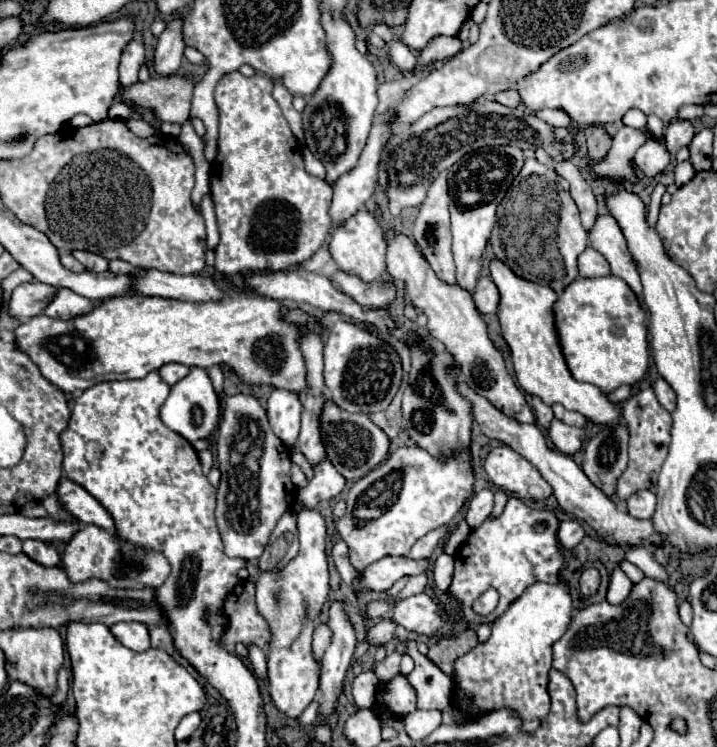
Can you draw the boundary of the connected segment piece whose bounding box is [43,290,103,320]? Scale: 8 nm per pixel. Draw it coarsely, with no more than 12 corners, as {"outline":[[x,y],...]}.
{"outline":[[59,290],[45,316],[71,320],[89,314],[103,300]]}

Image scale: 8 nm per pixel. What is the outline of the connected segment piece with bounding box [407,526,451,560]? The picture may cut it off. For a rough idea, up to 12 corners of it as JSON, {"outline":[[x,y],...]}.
{"outline":[[439,526],[417,540],[407,556],[429,558],[451,526]]}

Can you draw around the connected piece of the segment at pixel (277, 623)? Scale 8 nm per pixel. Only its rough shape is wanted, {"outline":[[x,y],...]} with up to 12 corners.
{"outline":[[293,506],[299,554],[261,574],[269,694],[289,718],[315,698],[315,618],[329,600],[325,520]]}

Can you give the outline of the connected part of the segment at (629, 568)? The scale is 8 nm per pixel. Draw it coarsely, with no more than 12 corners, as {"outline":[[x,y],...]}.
{"outline":[[627,560],[621,562],[621,570],[635,584],[643,580],[641,570]]}

